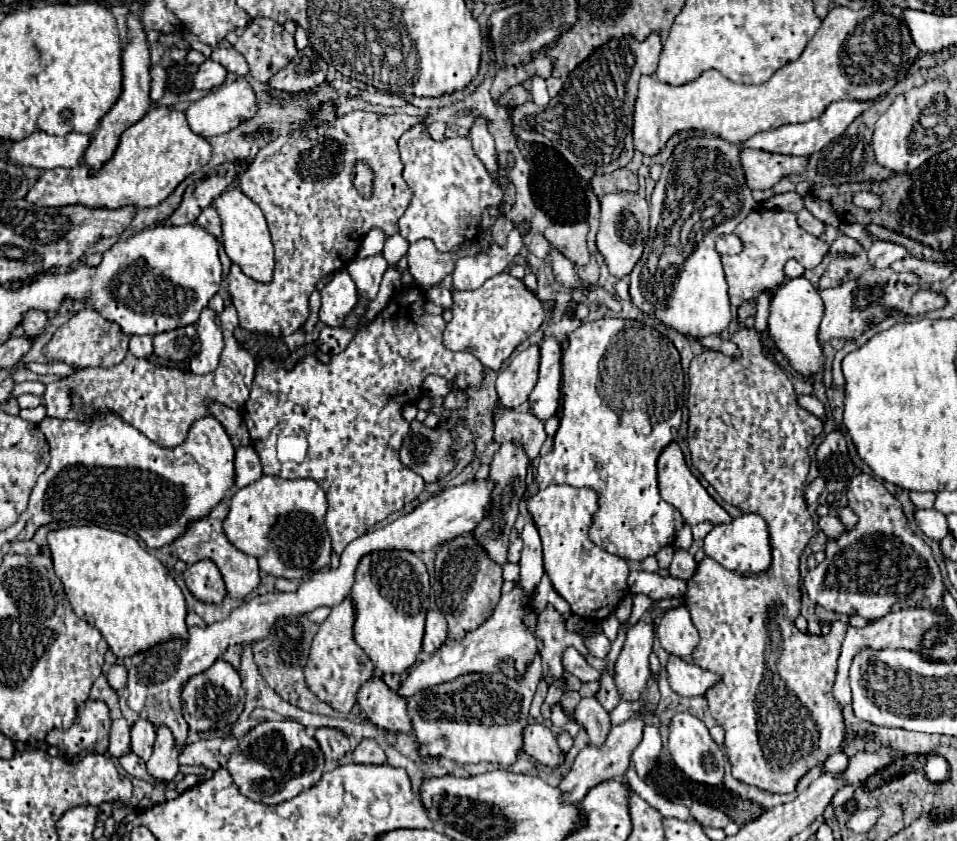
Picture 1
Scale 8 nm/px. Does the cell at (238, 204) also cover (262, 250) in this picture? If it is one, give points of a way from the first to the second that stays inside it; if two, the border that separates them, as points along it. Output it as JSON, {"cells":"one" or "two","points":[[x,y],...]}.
{"cells":"one","points":[[251,226]]}

